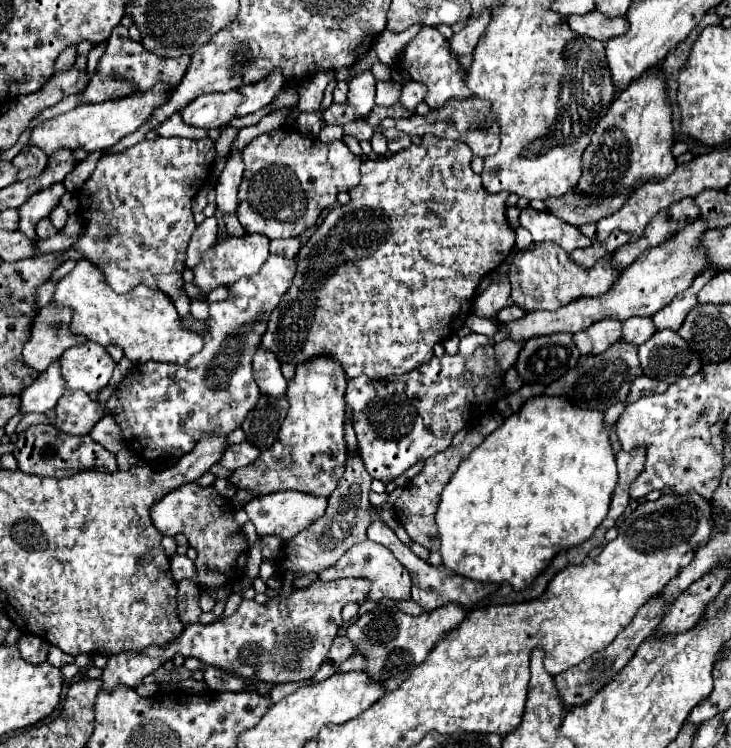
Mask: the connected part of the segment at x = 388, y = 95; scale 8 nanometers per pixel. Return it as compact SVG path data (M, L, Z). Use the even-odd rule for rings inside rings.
M385 80L377 82L377 104L381 106L391 106L399 100L401 94L401 84L395 80Z

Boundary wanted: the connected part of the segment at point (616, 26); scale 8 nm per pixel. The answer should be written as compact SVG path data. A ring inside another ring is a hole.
M587 12L587 14L573 14L573 16L565 16L569 28L573 32L577 32L579 36L589 36L595 40L609 40L613 36L621 36L629 24L625 18L607 18L601 12Z

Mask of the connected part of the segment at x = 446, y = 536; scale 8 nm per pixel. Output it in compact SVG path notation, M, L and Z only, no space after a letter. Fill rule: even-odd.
M535 396L529 398L519 412L515 412L513 416L505 418L505 422L491 432L481 446L477 446L461 464L459 470L453 474L453 478L449 480L449 484L445 486L443 494L441 494L441 502L437 508L437 530L439 530L439 540L441 540L441 548L439 554L443 558L443 566L459 576L467 576L471 580L479 580L479 582L493 582L493 584L501 584L501 582L509 582L515 590L525 590L531 586L531 582L547 568L547 564L553 560L555 554L559 554L565 548L571 548L583 540L587 540L595 528L603 522L603 518L607 516L611 498L613 498L613 490L617 486L617 466L615 466L615 454L611 450L609 444L609 434L603 428L603 412L597 410L579 410L573 404L569 404L569 400L561 398L561 396Z

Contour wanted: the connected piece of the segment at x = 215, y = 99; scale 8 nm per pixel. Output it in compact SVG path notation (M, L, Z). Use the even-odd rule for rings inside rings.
M237 90L201 94L187 108L181 110L181 118L189 126L197 128L221 128L225 122L235 118L237 106L243 102Z

